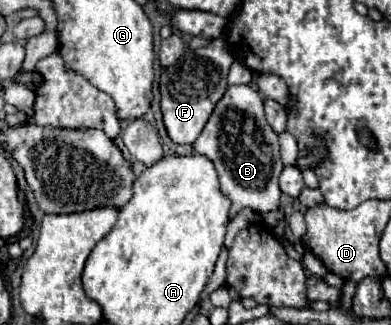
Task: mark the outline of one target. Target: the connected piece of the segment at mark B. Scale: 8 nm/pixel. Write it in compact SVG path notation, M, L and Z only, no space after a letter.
M228 86L202 134L194 142L194 150L214 164L220 178L220 192L232 202L228 214L230 220L246 206L256 212L278 210L278 176L284 164L280 160L278 134L264 118L264 100L256 88Z

